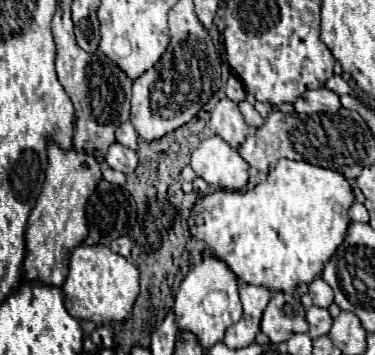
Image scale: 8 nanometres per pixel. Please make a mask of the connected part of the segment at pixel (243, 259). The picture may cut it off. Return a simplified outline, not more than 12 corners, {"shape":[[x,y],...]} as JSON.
{"shape":[[283,158],[253,190],[199,196],[191,238],[239,282],[311,284],[351,184]]}

